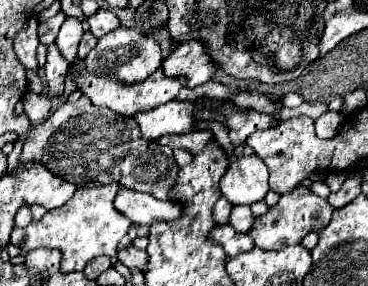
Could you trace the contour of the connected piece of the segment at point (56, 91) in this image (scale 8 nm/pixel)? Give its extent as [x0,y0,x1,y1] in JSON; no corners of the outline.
[43,43,69,97]

